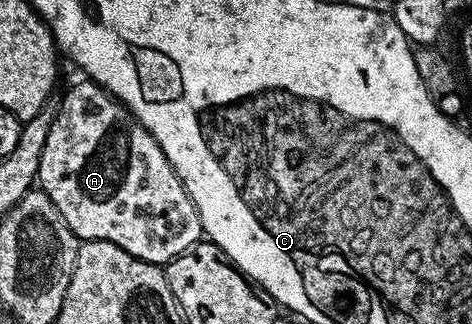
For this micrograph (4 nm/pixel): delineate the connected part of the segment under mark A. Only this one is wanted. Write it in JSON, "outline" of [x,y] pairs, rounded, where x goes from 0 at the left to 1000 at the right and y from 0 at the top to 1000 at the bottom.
{"outline":[[[189,247],[172,250],[161,256],[140,293],[129,293],[123,355],[102,407],[102,432],[93,441],[93,469],[85,481],[85,519],[76,552],[78,571],[102,605],[102,617],[110,617],[110,630],[119,630],[127,667],[136,667],[144,704],[167,741],[235,747],[254,765],[263,765],[263,778],[271,778],[307,809],[333,809],[337,815],[362,809],[373,790],[381,790],[392,772],[413,759],[430,731],[424,667],[415,654],[415,642],[407,630],[381,543],[364,519],[364,506],[356,506],[356,481],[347,481],[339,444],[331,444],[331,432],[284,367],[282,352],[250,306],[235,302],[233,287],[222,272],[206,265],[201,253]]]}

